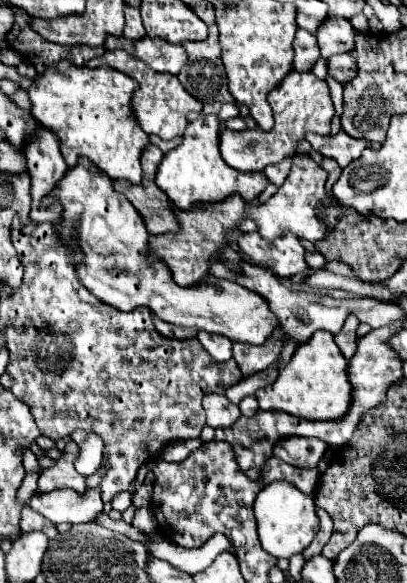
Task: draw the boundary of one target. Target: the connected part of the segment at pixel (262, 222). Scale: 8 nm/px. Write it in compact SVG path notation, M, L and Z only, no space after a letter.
M296 153L292 157L292 169L284 185L278 189L278 193L270 197L266 203L248 207L246 215L256 223L258 233L266 241L274 241L274 237L280 237L282 233L294 233L316 243L322 237L326 237L326 227L316 217L316 203L324 203L324 205L336 203L332 197L326 195L324 183L326 183L326 171L322 171L306 153Z

